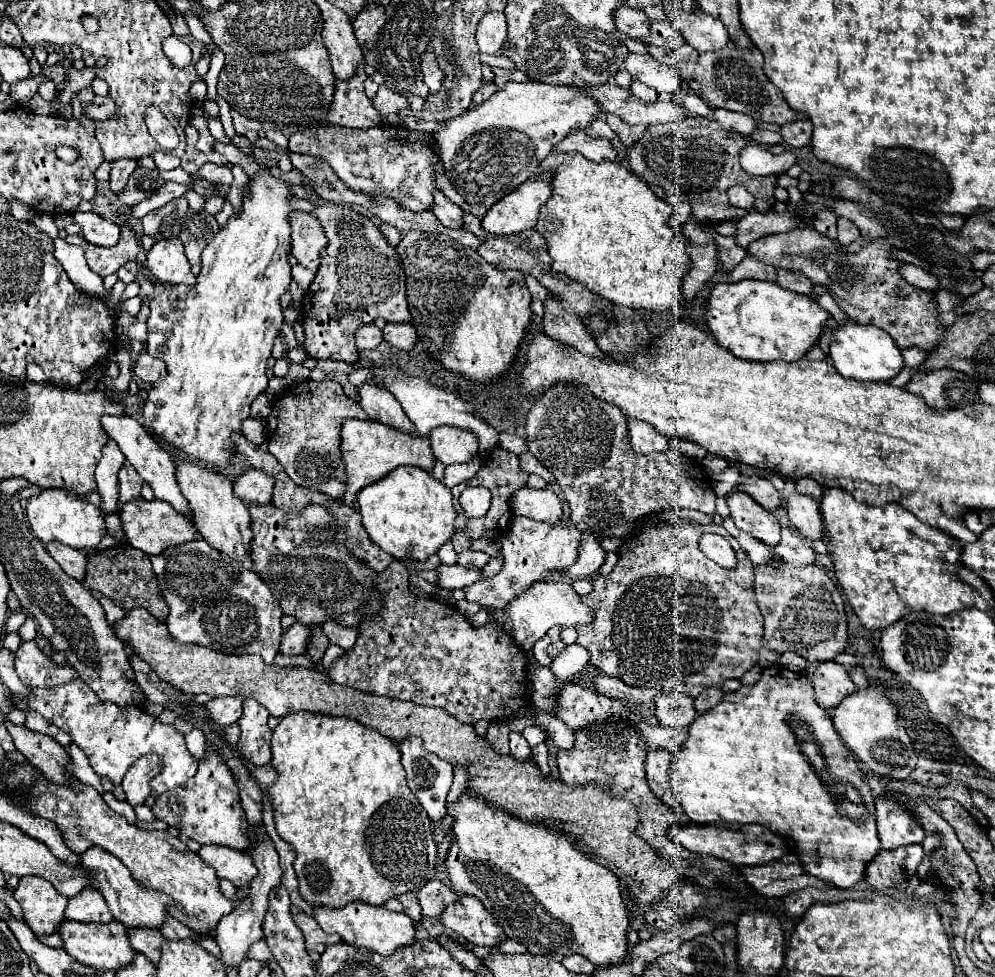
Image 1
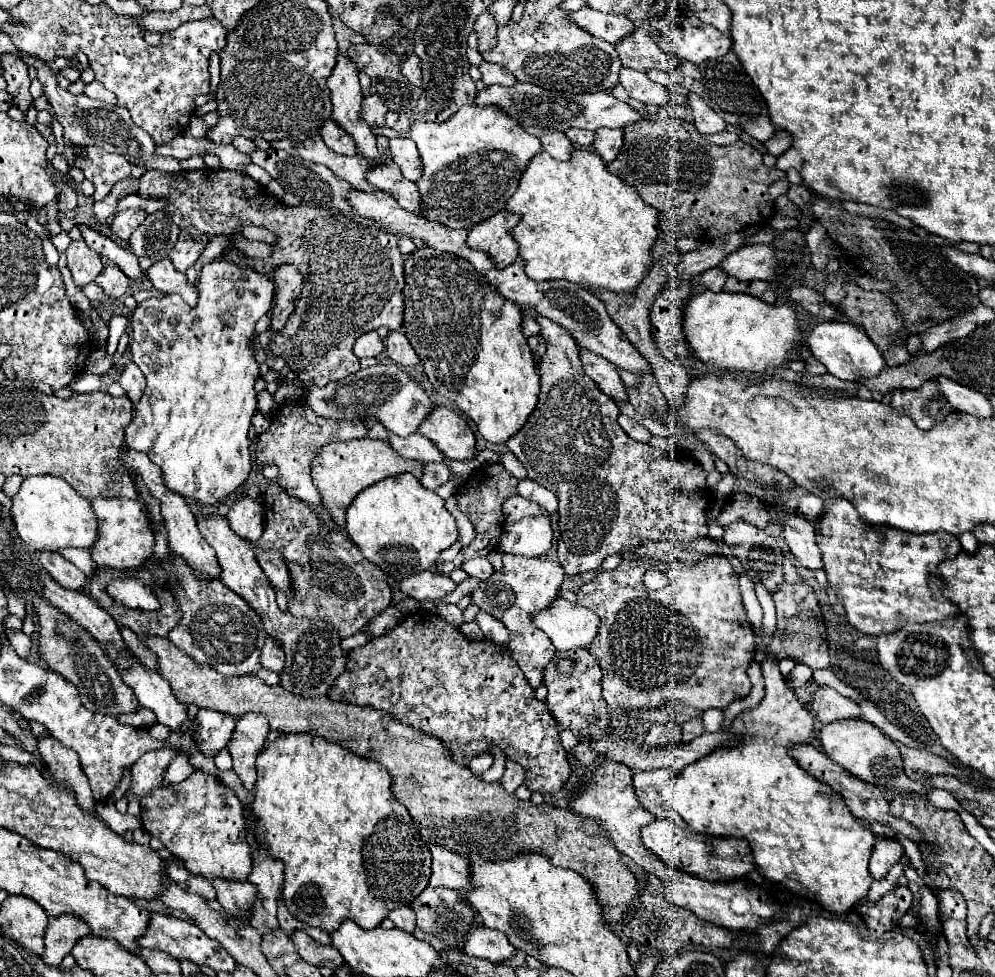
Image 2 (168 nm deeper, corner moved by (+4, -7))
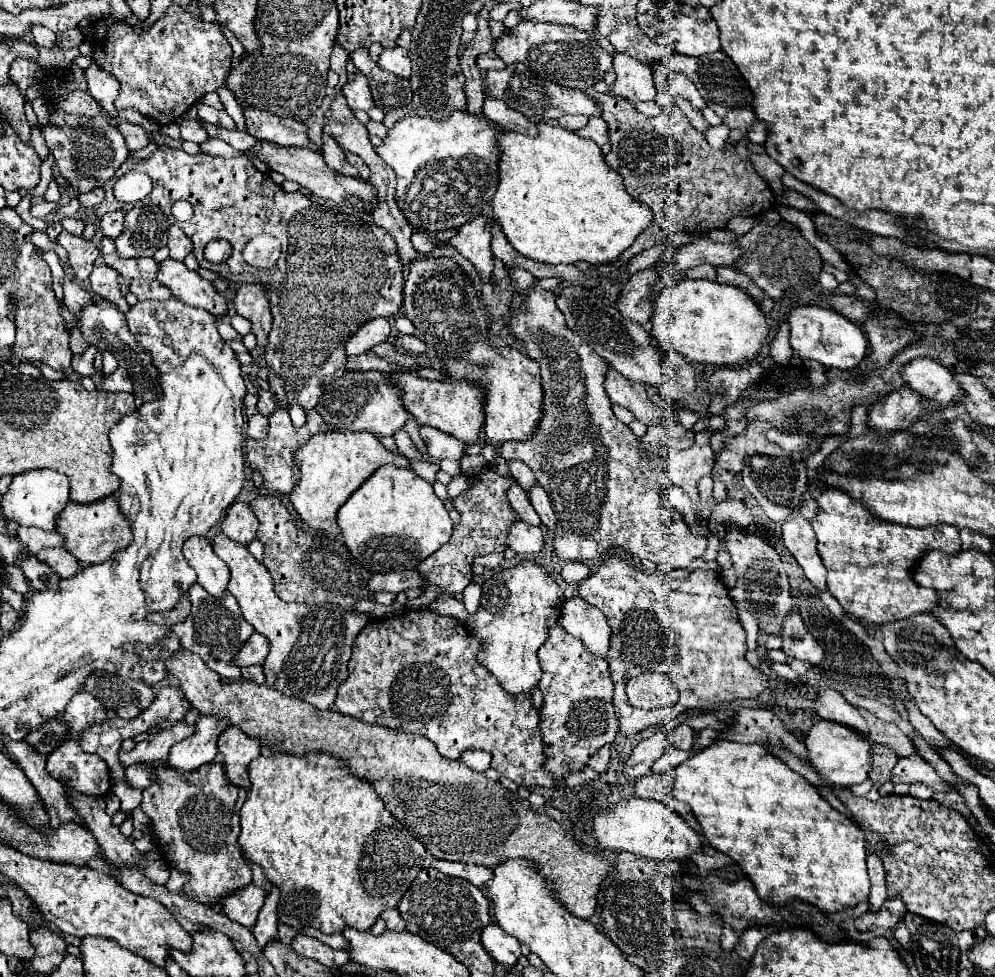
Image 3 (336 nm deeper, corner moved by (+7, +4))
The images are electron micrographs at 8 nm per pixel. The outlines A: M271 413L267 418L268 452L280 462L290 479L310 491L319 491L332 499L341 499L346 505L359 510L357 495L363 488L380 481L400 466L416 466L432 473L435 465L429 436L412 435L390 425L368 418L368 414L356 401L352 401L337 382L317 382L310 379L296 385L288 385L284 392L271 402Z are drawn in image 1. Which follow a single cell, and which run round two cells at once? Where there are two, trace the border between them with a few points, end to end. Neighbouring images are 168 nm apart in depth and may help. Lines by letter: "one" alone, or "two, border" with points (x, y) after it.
A: two, border (369, 418), (348, 417), (341, 424), (339, 448), (346, 476), (341, 498)

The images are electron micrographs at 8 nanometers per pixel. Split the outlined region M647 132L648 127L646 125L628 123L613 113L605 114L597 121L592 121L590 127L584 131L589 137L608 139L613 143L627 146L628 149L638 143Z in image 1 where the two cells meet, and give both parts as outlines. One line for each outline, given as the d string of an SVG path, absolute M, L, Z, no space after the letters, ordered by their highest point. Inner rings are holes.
M613 113L605 114L604 118L611 129L619 135L620 145L627 146L628 149L638 143L643 135L648 132L646 125L628 123L622 117Z
M604 117L598 118L597 121L592 121L590 127L585 129L584 133L587 133L589 137L608 139L608 141L613 141L613 143L619 143L619 135L606 123Z

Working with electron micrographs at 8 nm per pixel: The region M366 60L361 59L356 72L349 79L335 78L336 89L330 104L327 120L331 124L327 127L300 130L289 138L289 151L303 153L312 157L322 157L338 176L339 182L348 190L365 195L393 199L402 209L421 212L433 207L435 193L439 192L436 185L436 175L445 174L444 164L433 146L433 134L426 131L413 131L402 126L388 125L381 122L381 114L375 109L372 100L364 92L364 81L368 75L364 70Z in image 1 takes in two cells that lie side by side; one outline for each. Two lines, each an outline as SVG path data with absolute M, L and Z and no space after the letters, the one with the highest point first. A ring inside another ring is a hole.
M361 59L356 72L349 79L335 78L336 89L330 104L327 120L339 127L369 129L381 124L381 114L364 92L368 75L364 70L366 60Z
M331 124L327 127L312 128L312 130L300 130L289 138L289 151L303 153L312 157L322 157L338 176L339 182L348 190L365 195L393 199L402 209L421 212L433 207L435 193L439 192L436 185L436 175L445 174L444 164L433 146L433 134L426 131L413 131L402 126L378 124L369 129L357 129L339 127Z

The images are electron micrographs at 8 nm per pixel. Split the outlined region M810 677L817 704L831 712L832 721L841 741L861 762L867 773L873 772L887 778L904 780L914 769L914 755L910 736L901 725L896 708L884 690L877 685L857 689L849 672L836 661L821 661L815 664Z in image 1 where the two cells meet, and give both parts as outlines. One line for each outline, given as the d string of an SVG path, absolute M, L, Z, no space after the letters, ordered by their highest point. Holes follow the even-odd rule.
M834 660L815 664L813 674L809 677L817 704L830 711L857 689L849 672Z
M871 684L863 689L855 689L830 712L841 741L848 750L852 750L867 773L873 772L899 780L909 777L910 771L914 769L916 750L907 730L901 725L893 702L883 689Z

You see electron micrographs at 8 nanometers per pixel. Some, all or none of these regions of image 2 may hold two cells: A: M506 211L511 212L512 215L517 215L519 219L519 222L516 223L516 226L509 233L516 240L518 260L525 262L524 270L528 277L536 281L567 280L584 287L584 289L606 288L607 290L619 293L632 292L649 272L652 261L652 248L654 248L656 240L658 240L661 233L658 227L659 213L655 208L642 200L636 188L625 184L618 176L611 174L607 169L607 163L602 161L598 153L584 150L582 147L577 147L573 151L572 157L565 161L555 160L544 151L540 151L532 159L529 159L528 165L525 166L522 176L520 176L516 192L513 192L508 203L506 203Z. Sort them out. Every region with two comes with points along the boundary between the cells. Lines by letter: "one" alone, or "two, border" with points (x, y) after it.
A: one

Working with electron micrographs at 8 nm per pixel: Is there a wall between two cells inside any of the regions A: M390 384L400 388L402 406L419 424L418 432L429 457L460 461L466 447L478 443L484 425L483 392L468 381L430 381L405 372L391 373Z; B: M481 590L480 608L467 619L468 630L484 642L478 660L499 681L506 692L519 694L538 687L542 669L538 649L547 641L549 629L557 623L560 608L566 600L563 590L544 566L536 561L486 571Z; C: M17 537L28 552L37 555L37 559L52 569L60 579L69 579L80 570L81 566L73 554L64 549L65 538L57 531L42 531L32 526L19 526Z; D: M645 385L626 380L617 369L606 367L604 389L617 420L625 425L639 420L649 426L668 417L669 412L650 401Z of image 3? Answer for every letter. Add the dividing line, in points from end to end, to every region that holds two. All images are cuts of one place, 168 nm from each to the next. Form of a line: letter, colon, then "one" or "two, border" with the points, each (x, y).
A: two, border (419, 426), (433, 426), (454, 436), (467, 446)
B: one
C: two, border (63, 548), (61, 546), (42, 547), (37, 554)
D: two, border (612, 404), (624, 406), (636, 419)

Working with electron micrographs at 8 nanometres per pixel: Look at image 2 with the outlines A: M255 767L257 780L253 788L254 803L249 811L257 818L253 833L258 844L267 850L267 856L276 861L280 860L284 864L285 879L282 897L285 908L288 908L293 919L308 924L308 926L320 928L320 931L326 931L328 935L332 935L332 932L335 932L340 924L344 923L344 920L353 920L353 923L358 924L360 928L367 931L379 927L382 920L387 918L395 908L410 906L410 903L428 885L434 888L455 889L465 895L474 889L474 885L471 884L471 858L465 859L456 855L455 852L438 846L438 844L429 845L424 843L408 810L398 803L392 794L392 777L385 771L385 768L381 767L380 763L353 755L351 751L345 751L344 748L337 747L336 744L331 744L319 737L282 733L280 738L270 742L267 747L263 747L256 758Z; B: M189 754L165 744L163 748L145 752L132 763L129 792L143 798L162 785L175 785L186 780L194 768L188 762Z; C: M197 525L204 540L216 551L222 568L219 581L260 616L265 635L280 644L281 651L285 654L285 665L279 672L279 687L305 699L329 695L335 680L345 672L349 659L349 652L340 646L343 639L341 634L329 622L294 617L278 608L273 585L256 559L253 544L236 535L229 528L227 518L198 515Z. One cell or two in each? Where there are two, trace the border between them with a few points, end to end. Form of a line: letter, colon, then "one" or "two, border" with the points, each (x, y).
A: two, border (429, 845), (430, 865), (429, 884)
B: two, border (178, 749), (178, 752), (161, 774), (160, 781), (163, 784)
C: one

